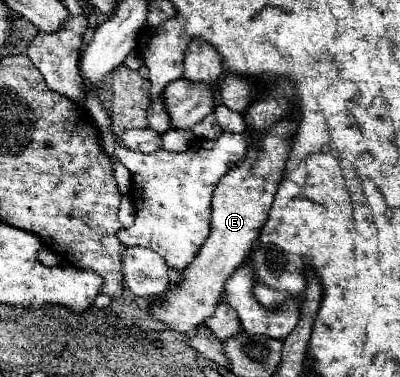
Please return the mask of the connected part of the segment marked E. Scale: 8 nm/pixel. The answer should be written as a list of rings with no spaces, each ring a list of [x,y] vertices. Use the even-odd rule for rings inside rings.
[[[287,117],[279,125],[271,127],[271,131],[263,139],[263,147],[255,147],[253,139],[247,137],[249,151],[243,163],[237,169],[231,169],[223,175],[213,193],[213,221],[211,233],[203,243],[201,251],[193,259],[193,263],[181,271],[179,283],[167,287],[167,293],[155,297],[149,303],[149,315],[155,321],[161,321],[169,329],[189,333],[197,325],[205,323],[207,317],[215,311],[215,305],[221,301],[223,285],[231,277],[231,273],[245,263],[249,253],[253,251],[261,227],[269,217],[271,201],[277,191],[277,185],[283,177],[291,135],[295,131],[297,119]]]

